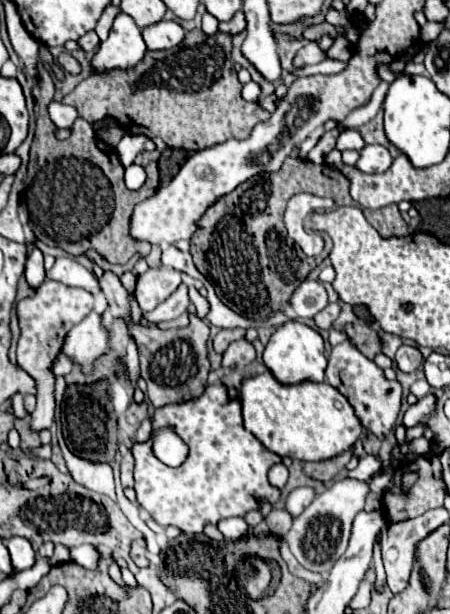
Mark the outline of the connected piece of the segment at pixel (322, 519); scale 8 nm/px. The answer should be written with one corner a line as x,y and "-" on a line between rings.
350,477
340,479
324,493
316,495
314,501
304,509
304,513
294,519
292,529
286,533
286,543
302,567
322,575
326,575
332,569
332,565
342,557
342,553
348,547
352,521
356,513
364,509
368,491
368,483
364,481

